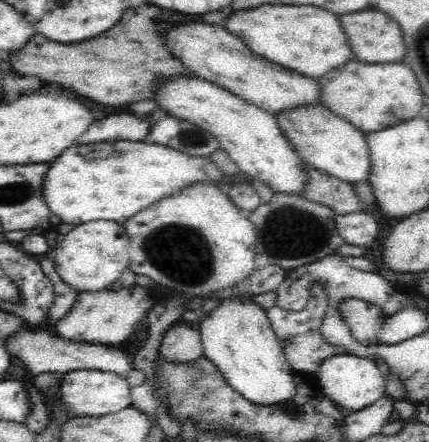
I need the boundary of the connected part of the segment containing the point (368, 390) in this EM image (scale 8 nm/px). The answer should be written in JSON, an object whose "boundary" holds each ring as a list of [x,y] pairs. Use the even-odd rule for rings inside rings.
{"boundary":[[[354,355],[328,357],[322,361],[322,365],[315,373],[322,394],[334,404],[346,408],[348,413],[361,412],[385,395],[384,373],[378,369],[372,358],[360,358]]]}

